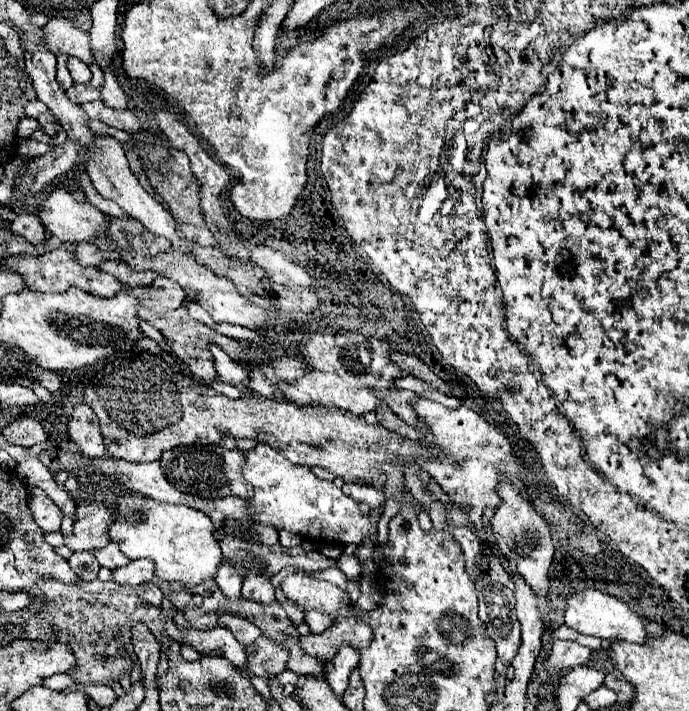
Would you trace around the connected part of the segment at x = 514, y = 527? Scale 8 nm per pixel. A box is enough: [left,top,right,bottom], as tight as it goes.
[490,478,554,598]

